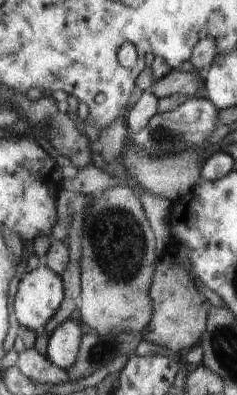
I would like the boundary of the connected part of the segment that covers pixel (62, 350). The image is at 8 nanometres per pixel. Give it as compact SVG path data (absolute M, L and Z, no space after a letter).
M76 317L58 325L49 336L47 359L62 370L70 369L78 357L78 347L82 339Z

